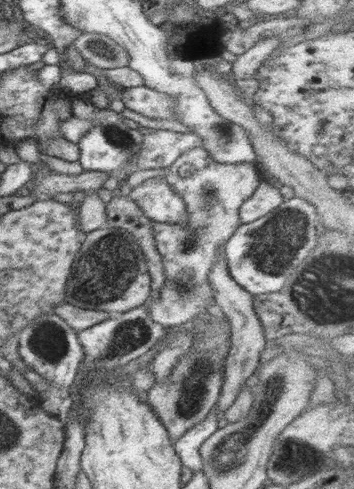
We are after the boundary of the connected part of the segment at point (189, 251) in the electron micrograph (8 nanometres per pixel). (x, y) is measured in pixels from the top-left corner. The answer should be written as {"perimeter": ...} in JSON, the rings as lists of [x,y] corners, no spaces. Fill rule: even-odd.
{"perimeter":[[[203,146],[186,150],[186,153],[178,157],[168,170],[169,172],[165,177],[159,178],[166,180],[171,189],[182,198],[188,220],[186,224],[152,221],[157,251],[162,257],[165,281],[161,286],[158,300],[156,302],[148,301],[144,305],[149,317],[165,328],[177,327],[185,322],[192,321],[197,314],[202,314],[208,307],[215,305],[215,296],[208,280],[211,267],[215,265],[219,254],[223,252],[221,246],[231,245],[233,238],[230,234],[234,235],[241,226],[239,222],[240,207],[252,196],[262,181],[256,163],[221,164],[214,162],[214,158],[206,152]]]}

